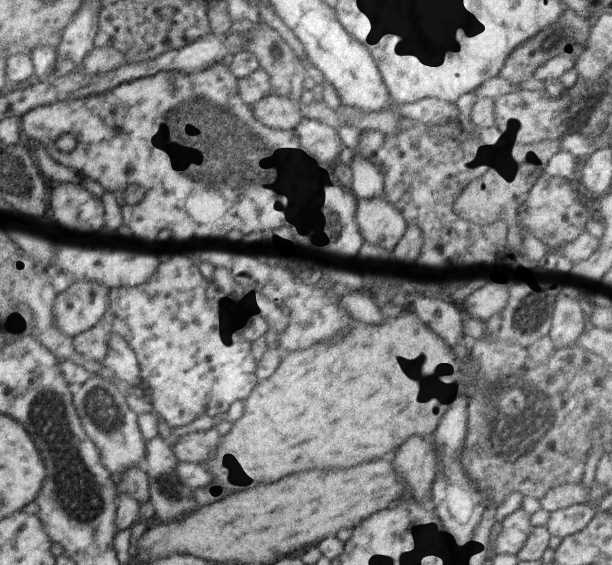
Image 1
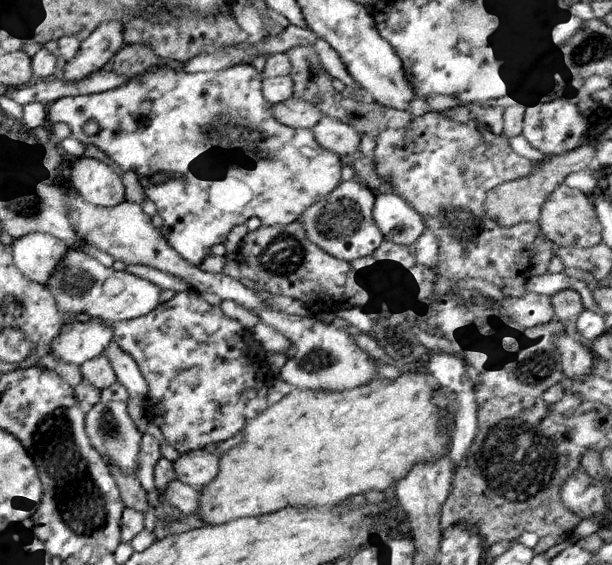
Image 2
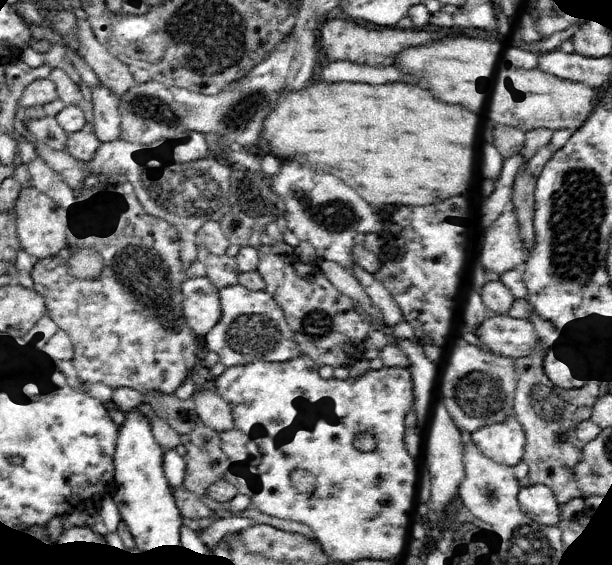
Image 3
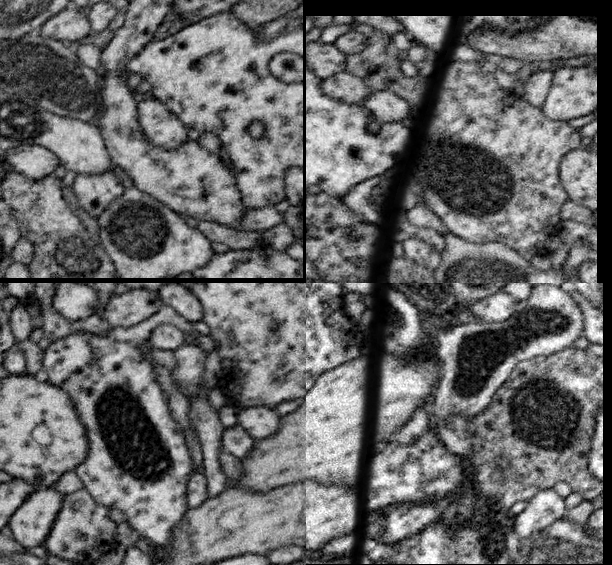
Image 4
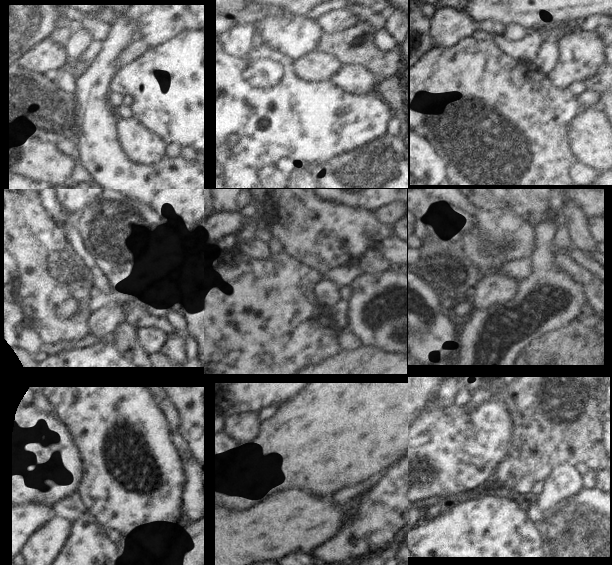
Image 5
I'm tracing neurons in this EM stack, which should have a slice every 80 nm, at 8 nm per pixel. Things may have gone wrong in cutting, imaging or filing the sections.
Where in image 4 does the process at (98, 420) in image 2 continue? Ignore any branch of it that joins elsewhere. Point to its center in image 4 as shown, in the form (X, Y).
(189, 357)

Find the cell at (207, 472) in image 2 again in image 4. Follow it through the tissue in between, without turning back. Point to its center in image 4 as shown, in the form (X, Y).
(261, 423)

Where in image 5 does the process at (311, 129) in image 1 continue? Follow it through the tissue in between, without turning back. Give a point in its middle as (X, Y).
(357, 80)

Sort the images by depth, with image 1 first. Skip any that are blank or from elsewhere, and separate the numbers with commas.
1, 2, 3, 4, 5

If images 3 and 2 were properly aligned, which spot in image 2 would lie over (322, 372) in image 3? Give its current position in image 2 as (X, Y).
(256, 218)

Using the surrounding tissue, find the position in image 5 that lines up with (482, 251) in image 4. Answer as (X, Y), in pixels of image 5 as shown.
(496, 216)

